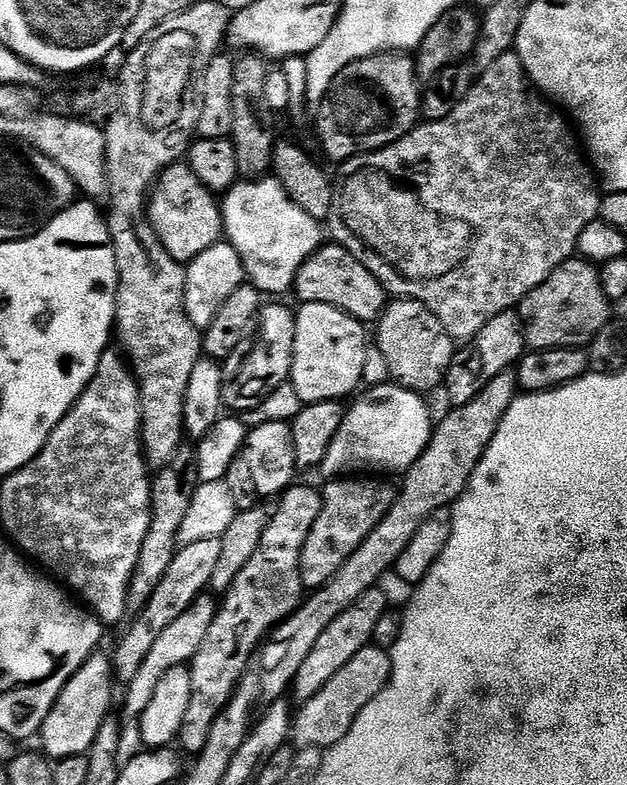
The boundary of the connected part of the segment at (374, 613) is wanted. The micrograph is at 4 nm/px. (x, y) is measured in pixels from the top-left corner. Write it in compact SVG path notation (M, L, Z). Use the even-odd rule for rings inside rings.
M377 586L366 590L366 594L362 594L362 598L358 598L358 602L346 610L346 614L338 614L338 618L334 618L334 622L330 622L328 629L323 632L322 638L318 638L314 650L310 650L310 655L306 657L302 670L298 670L298 678L294 678L292 683L290 696L297 705L310 702L310 698L314 698L314 694L318 694L318 690L322 690L322 686L326 686L326 682L330 682L330 678L334 678L334 674L338 674L338 670L342 670L342 666L346 666L346 662L358 654L358 650L372 644L374 626L378 618L382 618L382 614L390 608L388 596L382 589Z

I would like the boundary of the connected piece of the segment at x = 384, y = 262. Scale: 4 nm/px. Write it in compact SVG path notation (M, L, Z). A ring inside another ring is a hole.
M514 50L504 52L502 58L494 62L494 66L483 69L467 98L446 118L421 123L398 142L379 148L376 152L366 152L352 160L345 160L339 168L340 177L337 175L334 180L334 202L326 221L327 231L328 228L332 231L331 239L350 250L350 254L354 254L354 258L358 258L362 266L366 266L366 270L380 277L393 297L417 300L425 304L456 342L474 339L482 326L490 322L490 318L513 311L523 302L526 294L530 294L530 290L542 286L542 282L550 278L555 268L573 259L577 255L578 234L582 234L582 230L586 230L586 226L590 226L590 222L598 219L600 214L602 188L598 183L597 173L590 167L578 143L573 125L533 84Z

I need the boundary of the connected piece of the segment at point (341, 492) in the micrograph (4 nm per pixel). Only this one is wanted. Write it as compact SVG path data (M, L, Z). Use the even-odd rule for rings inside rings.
M336 478L323 485L322 514L318 514L318 522L310 530L306 538L306 546L300 555L300 577L305 589L315 590L322 587L366 542L370 530L386 518L390 506L394 506L397 489L391 488L384 478Z

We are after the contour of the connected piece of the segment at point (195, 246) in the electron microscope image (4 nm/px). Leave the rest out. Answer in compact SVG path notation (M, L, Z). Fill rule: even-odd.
M184 162L170 165L152 185L148 198L148 221L154 226L165 250L181 262L198 258L202 250L210 250L210 246L221 243L224 236L221 201Z

